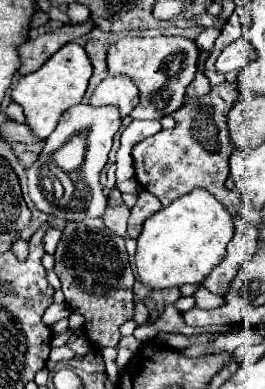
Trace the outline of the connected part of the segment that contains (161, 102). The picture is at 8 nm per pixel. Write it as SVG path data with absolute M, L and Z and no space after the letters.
M125 36L109 44L107 76L129 76L139 88L139 104L133 108L135 120L159 120L183 106L185 88L195 78L197 44L183 36Z

